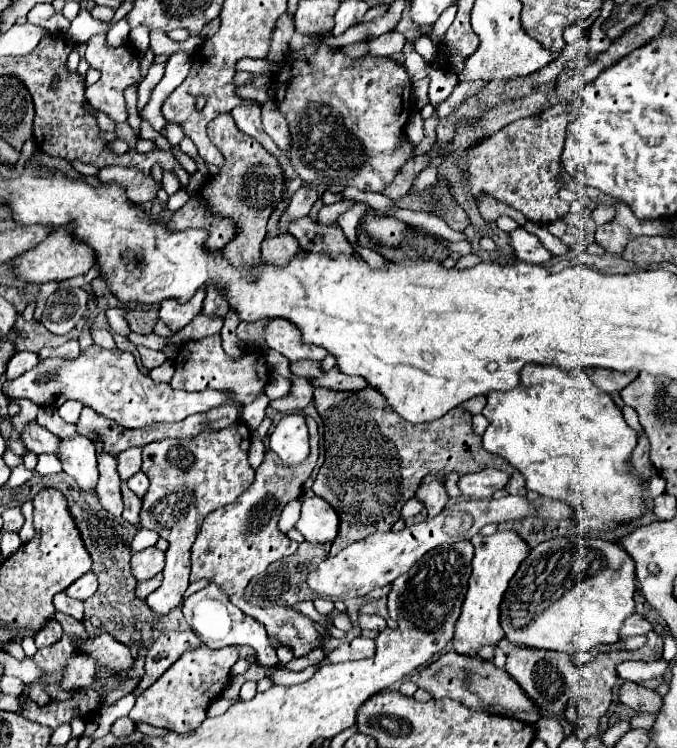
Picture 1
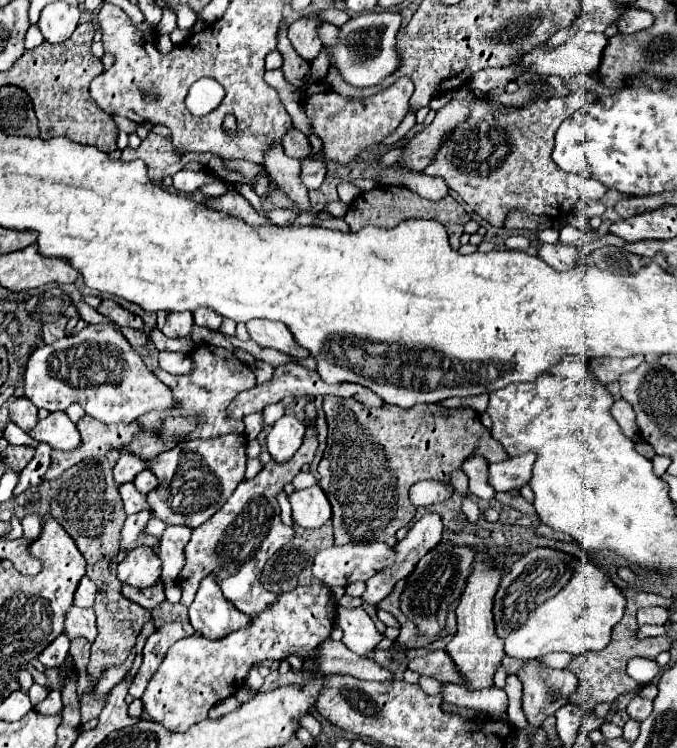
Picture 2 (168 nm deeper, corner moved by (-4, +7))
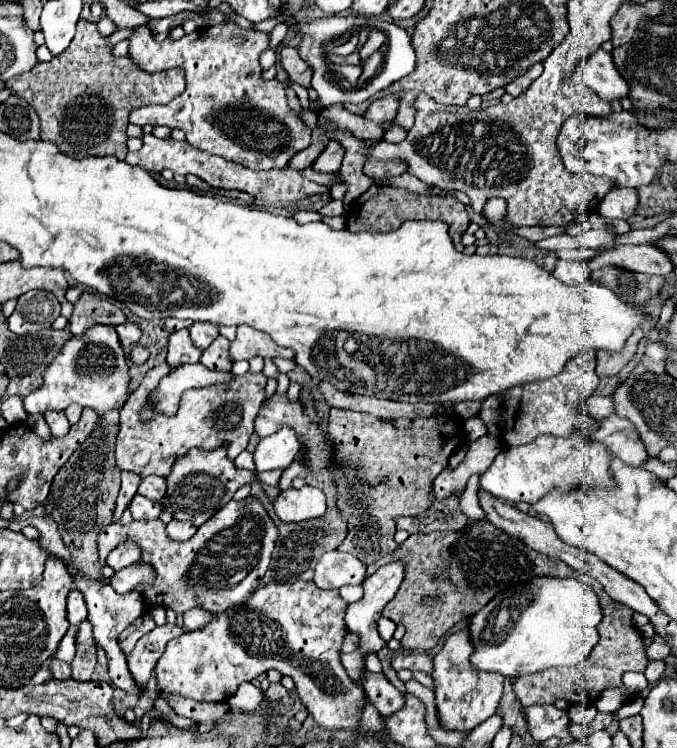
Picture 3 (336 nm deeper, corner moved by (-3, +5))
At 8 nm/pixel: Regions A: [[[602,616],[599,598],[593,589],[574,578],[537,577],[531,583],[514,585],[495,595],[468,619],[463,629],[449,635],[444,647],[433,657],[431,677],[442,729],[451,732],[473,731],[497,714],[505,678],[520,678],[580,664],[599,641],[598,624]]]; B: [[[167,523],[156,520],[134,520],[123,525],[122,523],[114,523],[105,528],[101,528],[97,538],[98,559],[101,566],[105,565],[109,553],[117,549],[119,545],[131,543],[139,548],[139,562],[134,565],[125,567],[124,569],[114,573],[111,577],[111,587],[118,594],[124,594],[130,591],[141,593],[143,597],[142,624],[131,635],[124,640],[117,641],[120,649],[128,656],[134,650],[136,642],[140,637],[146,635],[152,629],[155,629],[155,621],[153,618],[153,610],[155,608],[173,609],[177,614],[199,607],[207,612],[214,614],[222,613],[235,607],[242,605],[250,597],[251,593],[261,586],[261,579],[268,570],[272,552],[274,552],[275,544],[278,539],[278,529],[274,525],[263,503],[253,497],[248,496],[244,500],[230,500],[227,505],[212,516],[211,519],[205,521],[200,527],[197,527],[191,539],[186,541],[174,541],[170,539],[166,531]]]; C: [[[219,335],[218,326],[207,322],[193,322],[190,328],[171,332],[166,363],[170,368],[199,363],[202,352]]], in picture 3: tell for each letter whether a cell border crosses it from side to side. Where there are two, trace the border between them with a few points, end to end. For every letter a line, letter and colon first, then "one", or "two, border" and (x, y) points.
A: two, border (467, 621), (471, 648), (468, 657), (469, 662), (481, 670), (499, 672), (505, 677)
B: two, border (138, 563), (148, 564), (154, 571), (154, 577), (149, 581), (140, 581), (133, 590)
C: two, border (189, 328), (189, 339), (201, 352)

